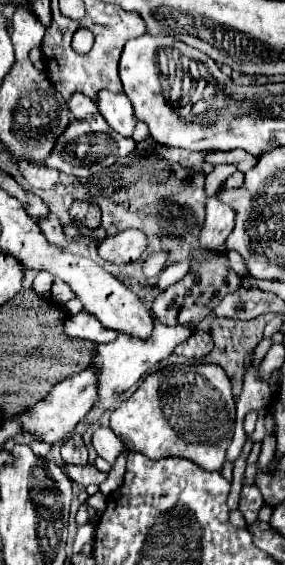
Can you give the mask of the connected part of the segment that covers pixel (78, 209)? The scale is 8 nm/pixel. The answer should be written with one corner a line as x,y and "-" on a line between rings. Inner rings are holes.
73,201
69,213
77,225
83,225
83,227
99,227
101,225
101,209
93,201

